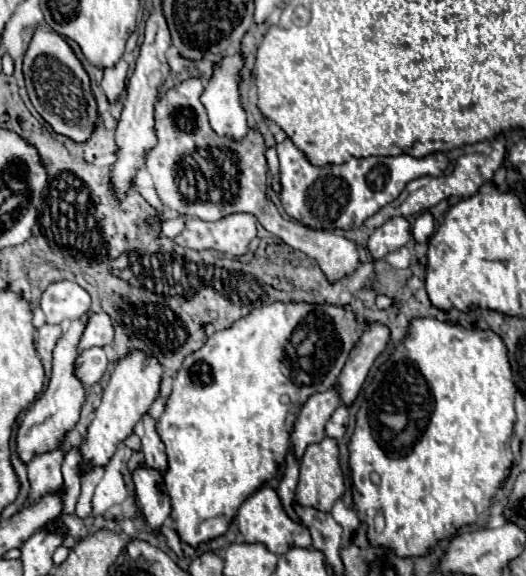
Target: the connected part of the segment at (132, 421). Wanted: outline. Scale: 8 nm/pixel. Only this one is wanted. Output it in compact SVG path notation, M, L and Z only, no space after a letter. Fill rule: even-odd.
M131 349L125 357L115 363L109 385L103 391L103 399L95 411L95 419L91 421L85 441L81 445L83 463L81 469L91 465L107 465L115 455L117 443L133 433L137 421L149 411L151 403L159 395L159 381L163 375L163 367L157 357L151 357L139 349Z

